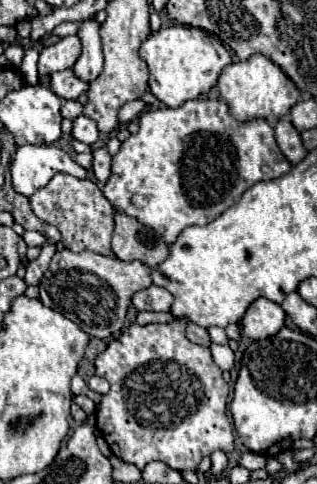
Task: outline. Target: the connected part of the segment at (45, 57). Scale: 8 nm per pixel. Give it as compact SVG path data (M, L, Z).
M78 34L66 36L60 42L44 48L40 52L38 72L40 74L52 74L52 72L58 72L58 70L72 68L80 54L82 54L82 40L80 40L80 36Z

